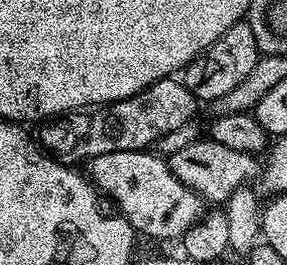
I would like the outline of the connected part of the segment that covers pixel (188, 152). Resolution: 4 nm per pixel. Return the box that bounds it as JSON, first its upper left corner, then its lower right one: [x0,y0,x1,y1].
[167,137,259,205]

